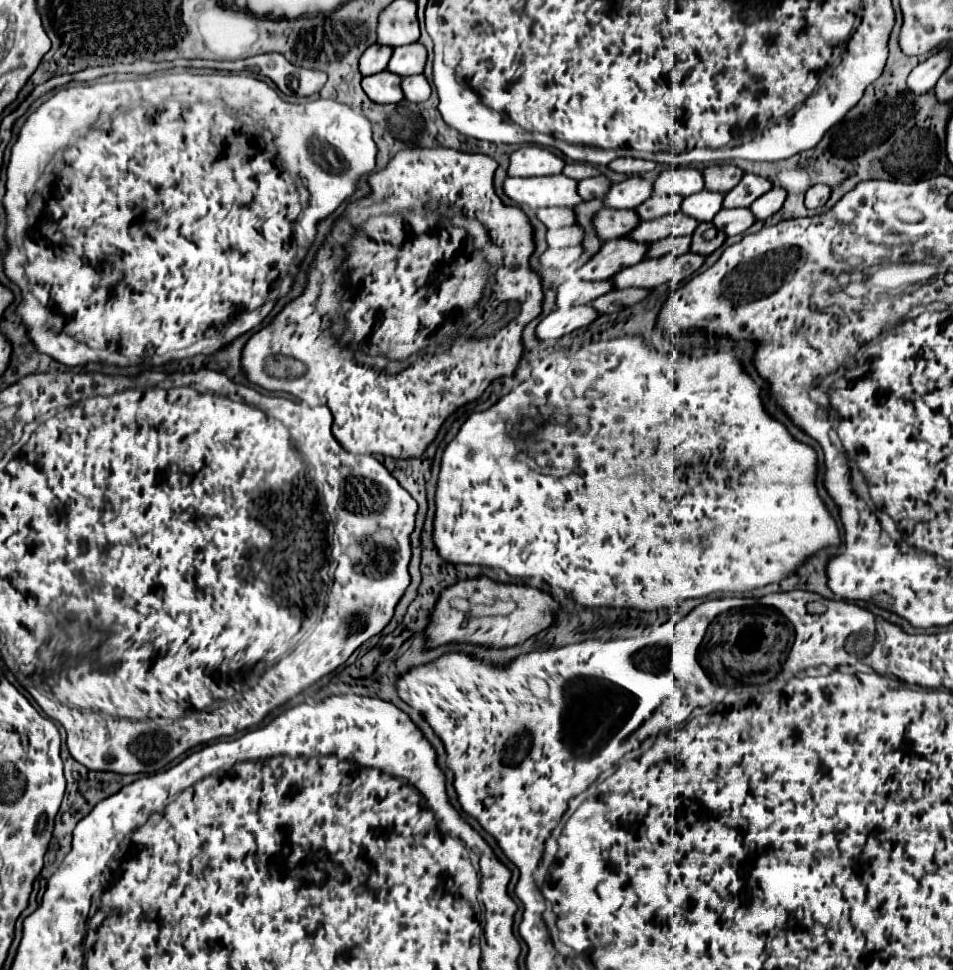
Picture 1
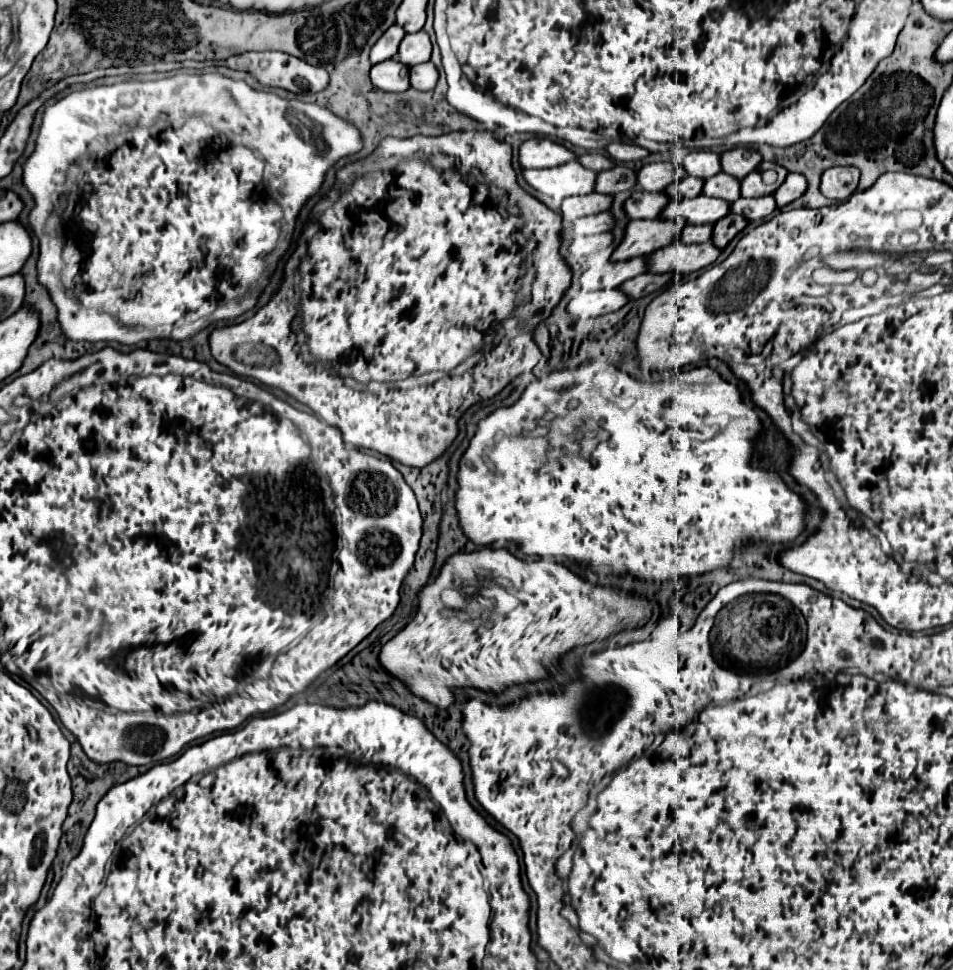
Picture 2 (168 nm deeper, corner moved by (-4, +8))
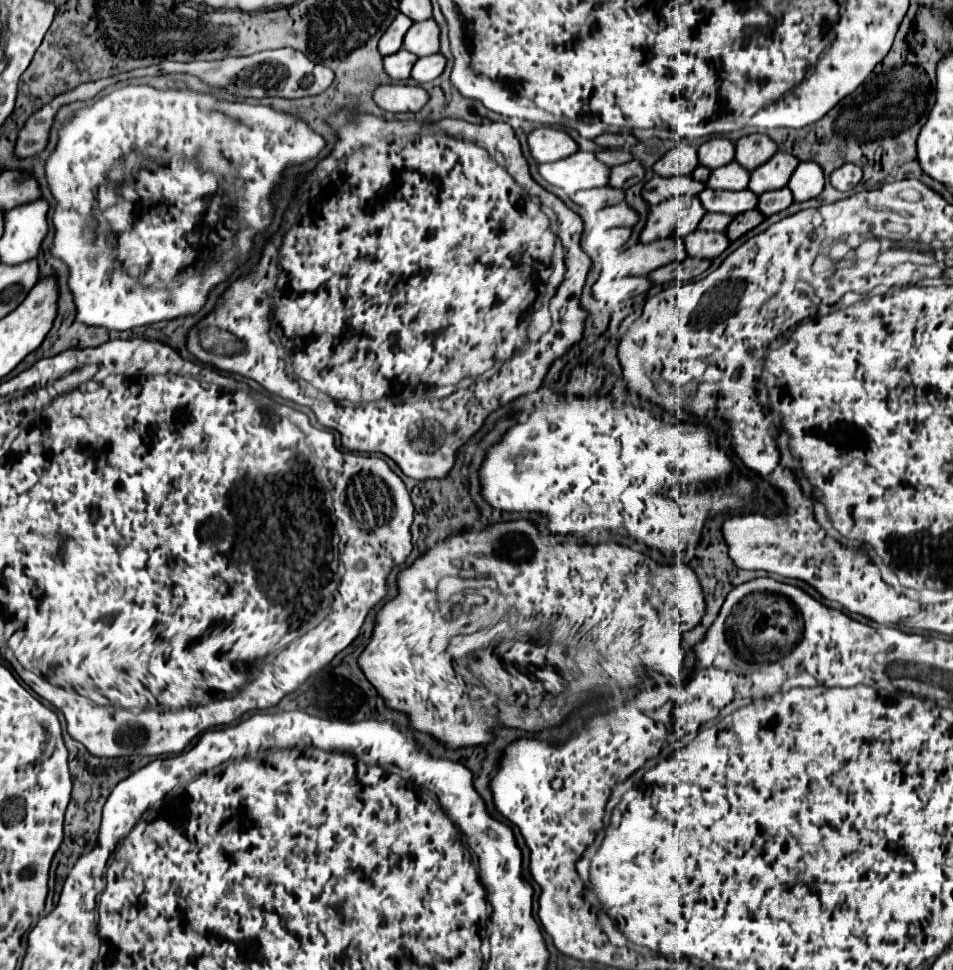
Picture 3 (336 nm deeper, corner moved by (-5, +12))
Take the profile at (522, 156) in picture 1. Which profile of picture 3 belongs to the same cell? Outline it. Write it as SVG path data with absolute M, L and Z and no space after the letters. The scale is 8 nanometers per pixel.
M538 127L528 135L528 145L538 163L550 163L556 159L564 159L578 151L576 141L554 127Z

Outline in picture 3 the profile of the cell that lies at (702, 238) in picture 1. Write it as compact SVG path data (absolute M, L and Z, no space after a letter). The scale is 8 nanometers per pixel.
M756 209L754 211L748 211L748 213L740 213L740 215L734 217L732 225L728 225L726 235L728 235L730 241L736 241L744 233L752 231L754 227L758 227L762 221L764 221L764 215L760 211L756 211Z

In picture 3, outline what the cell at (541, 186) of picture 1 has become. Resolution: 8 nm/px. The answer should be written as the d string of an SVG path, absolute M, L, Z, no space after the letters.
M576 151L566 159L554 163L542 163L540 173L548 183L566 189L568 195L574 195L580 189L594 189L608 185L610 167L598 161L594 153Z

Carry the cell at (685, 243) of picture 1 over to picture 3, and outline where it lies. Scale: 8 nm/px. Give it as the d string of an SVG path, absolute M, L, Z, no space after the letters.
M706 213L704 221L698 225L698 229L724 231L732 223L732 219L734 219L734 215L726 215L726 213Z

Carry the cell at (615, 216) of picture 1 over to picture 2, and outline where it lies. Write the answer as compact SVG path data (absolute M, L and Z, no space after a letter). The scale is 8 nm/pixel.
M633 191L631 197L625 201L623 209L629 219L655 219L659 217L661 209L665 209L669 203L669 197L663 197L663 193L643 193Z

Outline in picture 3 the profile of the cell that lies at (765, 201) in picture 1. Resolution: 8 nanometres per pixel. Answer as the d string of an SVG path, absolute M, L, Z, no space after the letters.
M802 161L796 167L788 187L792 189L794 201L806 201L818 197L824 189L824 183L826 183L824 171L816 161Z

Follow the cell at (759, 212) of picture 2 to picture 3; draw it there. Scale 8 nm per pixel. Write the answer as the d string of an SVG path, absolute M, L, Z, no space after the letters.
M784 187L784 189L762 193L760 195L760 207L758 207L758 211L764 213L766 217L770 217L774 213L780 213L780 211L788 209L792 203L794 203L792 191L788 187Z

